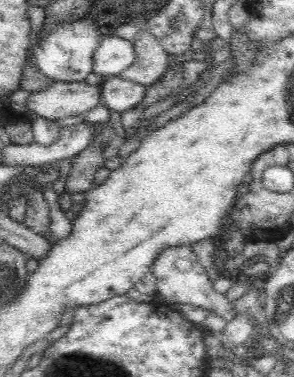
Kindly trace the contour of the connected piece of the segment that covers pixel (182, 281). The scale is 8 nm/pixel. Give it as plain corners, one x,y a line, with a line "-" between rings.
190,245
173,246
165,248
158,253
156,260
151,266
150,272
156,280
157,291
170,303
194,304
200,308
207,308
214,315
222,317
226,323
232,322
238,313
232,305
233,302
224,293
218,293
206,275
206,270
200,262
196,253

